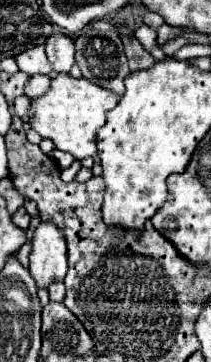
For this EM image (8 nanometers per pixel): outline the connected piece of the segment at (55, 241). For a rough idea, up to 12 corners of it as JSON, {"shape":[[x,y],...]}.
{"shape":[[41,222],[31,240],[29,272],[39,288],[67,274],[59,226]]}

